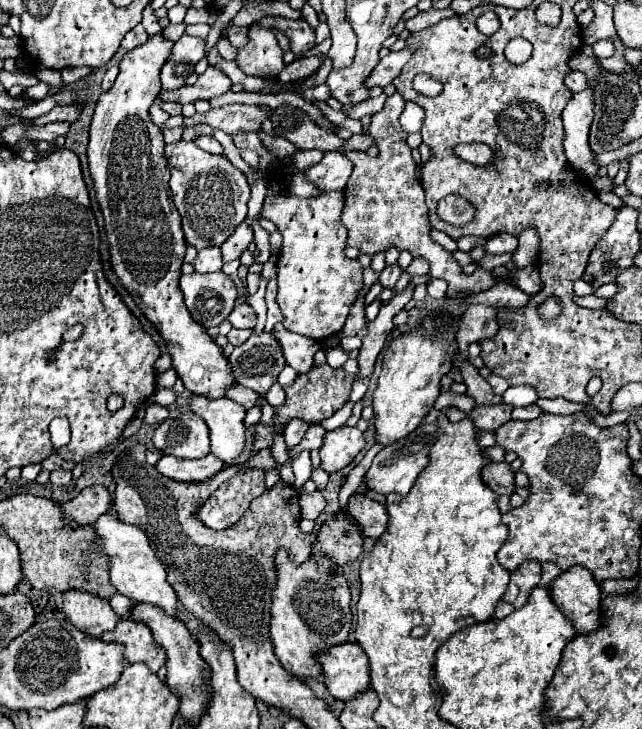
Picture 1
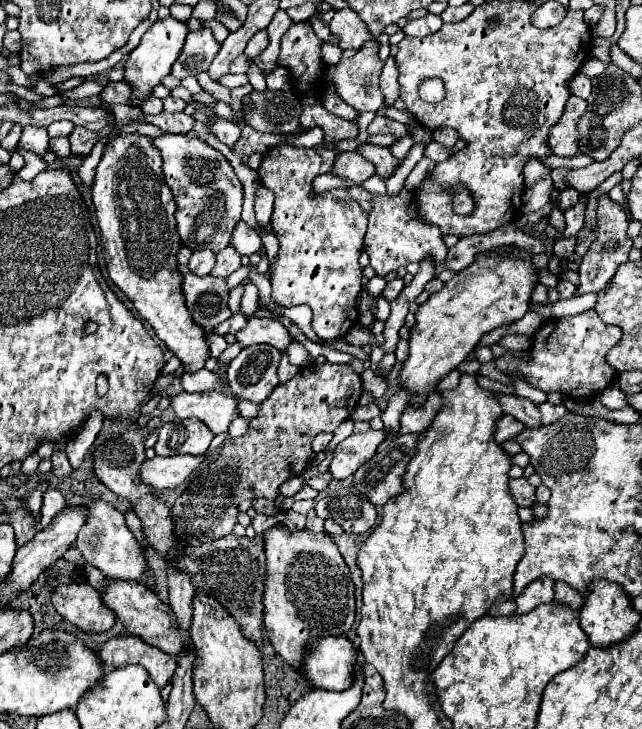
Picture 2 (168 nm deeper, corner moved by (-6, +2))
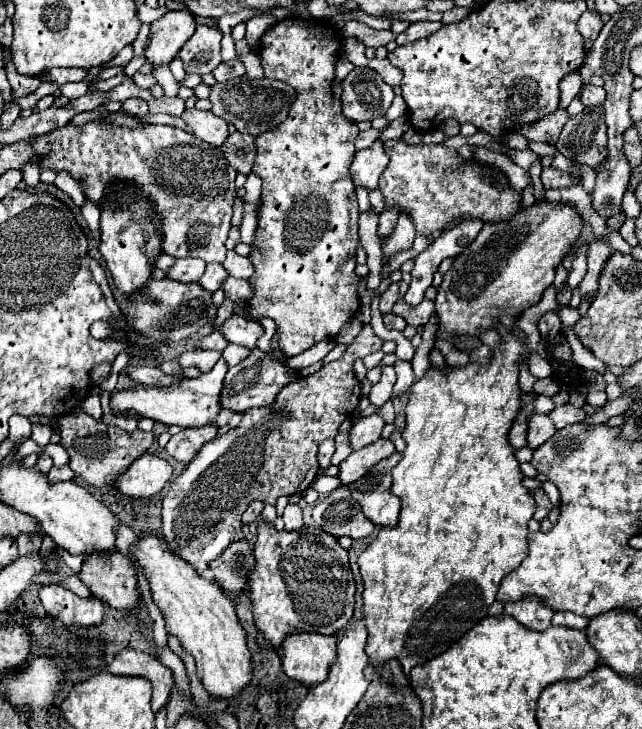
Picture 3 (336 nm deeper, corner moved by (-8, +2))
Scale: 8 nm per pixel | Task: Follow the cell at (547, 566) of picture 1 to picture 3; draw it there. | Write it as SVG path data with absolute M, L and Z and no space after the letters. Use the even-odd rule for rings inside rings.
M555 612L553 616L553 624L563 624L563 626L569 626L569 628L577 628L577 630L583 630L587 626L587 618L585 616L579 616L575 612Z

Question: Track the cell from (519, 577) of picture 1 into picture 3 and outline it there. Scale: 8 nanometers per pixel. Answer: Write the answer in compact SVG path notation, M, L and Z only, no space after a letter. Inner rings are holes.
M525 596L523 600L517 602L507 602L505 604L505 614L515 616L521 624L525 624L531 630L545 630L551 626L553 618L553 608L543 604L539 596Z

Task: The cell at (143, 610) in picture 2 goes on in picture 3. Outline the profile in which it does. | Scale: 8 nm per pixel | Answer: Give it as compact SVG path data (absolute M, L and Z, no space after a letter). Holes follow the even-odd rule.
M119 552L109 556L111 564L103 564L103 556L87 556L79 578L89 586L91 594L105 600L111 608L131 610L139 604L139 588L133 564Z

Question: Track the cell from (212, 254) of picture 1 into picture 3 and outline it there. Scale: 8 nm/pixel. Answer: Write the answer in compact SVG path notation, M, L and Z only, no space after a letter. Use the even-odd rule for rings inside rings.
M179 258L173 268L167 270L167 276L171 276L173 280L179 282L199 282L199 278L205 272L207 262L199 260L199 258Z

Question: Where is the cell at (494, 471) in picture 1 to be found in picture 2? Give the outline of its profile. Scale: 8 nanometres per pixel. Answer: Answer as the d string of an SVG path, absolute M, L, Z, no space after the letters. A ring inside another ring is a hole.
M515 478L515 480L509 480L509 490L511 490L511 496L515 498L515 502L523 508L533 508L537 504L537 498L535 498L535 488L525 480L525 478Z

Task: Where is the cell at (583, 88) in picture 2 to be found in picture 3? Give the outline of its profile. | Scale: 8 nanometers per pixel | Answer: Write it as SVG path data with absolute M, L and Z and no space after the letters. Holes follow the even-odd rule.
M585 84L585 86L581 88L581 102L583 102L585 106L597 106L597 104L601 104L603 100L605 100L603 88L597 88L597 86L593 86L593 84Z

